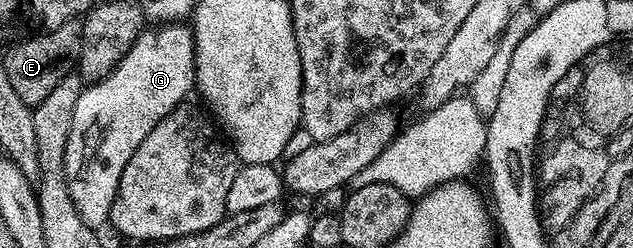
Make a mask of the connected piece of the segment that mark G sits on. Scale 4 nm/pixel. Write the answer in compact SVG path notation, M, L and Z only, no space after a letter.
M167 22L140 32L131 49L123 55L121 62L117 62L109 75L84 87L81 98L77 98L77 110L73 110L73 126L69 130L69 142L63 159L69 198L73 198L77 214L81 214L81 222L99 230L102 224L106 225L110 221L113 198L129 158L133 158L137 146L145 142L149 130L153 130L161 118L184 103L194 88L195 38L192 29L183 22Z

